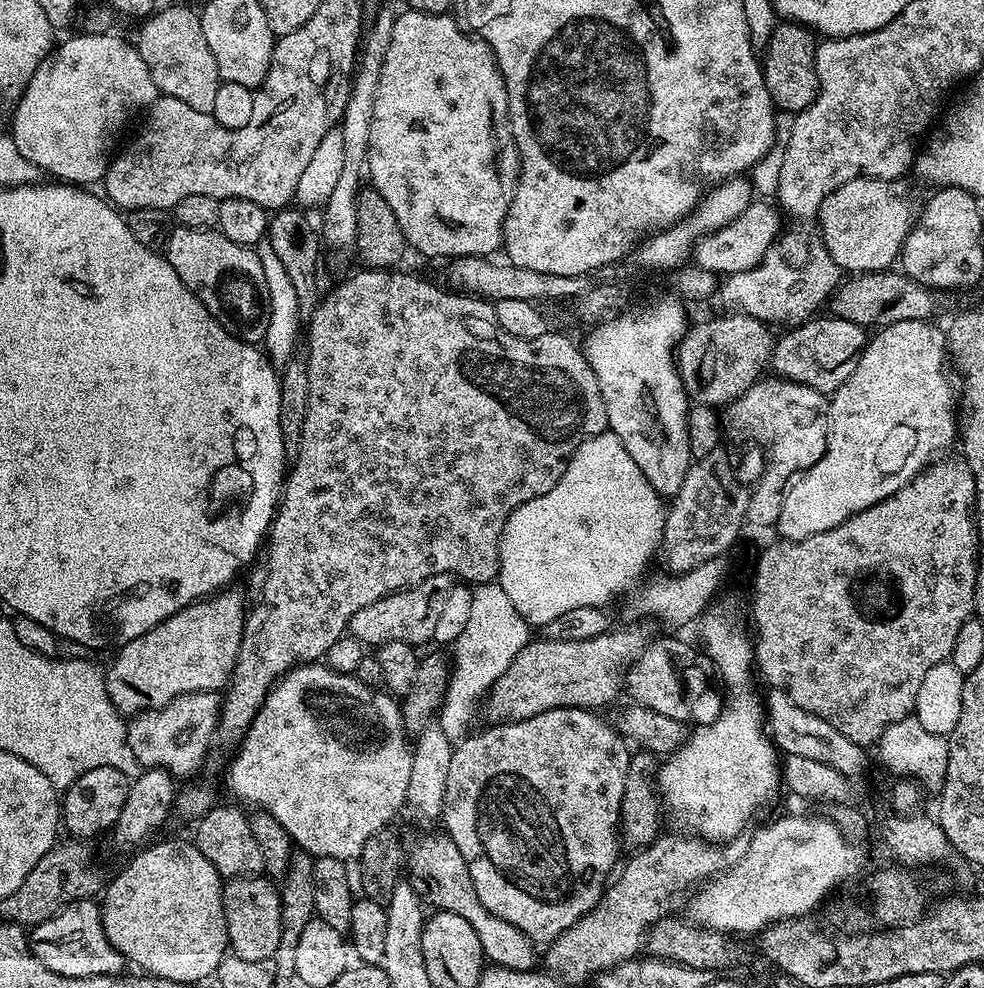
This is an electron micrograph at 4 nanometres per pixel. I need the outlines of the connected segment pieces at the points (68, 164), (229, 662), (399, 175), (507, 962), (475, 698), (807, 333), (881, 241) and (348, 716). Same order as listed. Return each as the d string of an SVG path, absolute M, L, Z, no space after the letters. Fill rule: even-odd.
M85 31L84 36L72 36L69 40L64 40L55 45L48 56L38 66L38 70L34 70L34 78L30 78L30 82L25 86L24 93L20 95L19 100L14 105L14 111L10 117L10 135L14 146L18 146L18 150L22 150L22 158L30 158L30 162L34 162L34 166L40 168L41 173L50 175L57 181L65 184L75 184L77 186L96 186L103 181L106 170L110 161L114 156L114 149L117 147L116 135L120 132L120 127L128 120L131 112L147 110L152 107L158 95L154 78L150 78L150 70L146 70L146 62L142 62L140 51L137 50L135 43L123 40L120 36L112 36L108 32L89 32Z
M221 590L203 600L195 600L190 606L178 610L178 614L158 622L154 630L146 630L142 638L119 645L112 665L107 665L104 681L110 700L120 713L131 718L140 712L149 712L151 708L165 708L187 692L220 692L227 685L242 646L246 617L243 594L232 591Z
M411 10L401 11L394 22L394 30L390 38L390 46L386 46L386 58L382 62L382 70L378 78L378 94L374 98L374 118L370 122L370 146L368 147L368 170L367 179L370 181L371 187L378 190L378 194L382 194L382 198L386 198L390 210L394 210L394 218L398 218L398 226L402 226L402 234L406 241L407 247L412 248L416 252L421 252L424 256L448 256L447 258L455 258L461 256L483 256L495 257L495 252L501 251L504 242L504 219L510 210L510 202L516 193L516 184L520 180L520 155L516 149L516 143L512 137L512 125L508 122L508 95L506 94L506 86L504 79L500 73L500 68L496 65L496 56L492 52L491 46L485 40L481 40L479 36L473 36L464 31L451 15L445 14L435 16L434 14L422 14L421 12L413 12Z
M426 837L420 841L418 847L409 853L408 866L411 872L422 882L425 882L429 894L434 897L436 905L444 906L445 911L456 913L466 918L474 932L478 934L482 944L485 959L495 967L533 971L536 967L535 943L528 936L522 934L516 926L510 925L496 915L490 915L482 902L478 902L477 891L474 890L473 879L470 878L469 867L465 858L458 851L458 846L447 837Z
M499 582L477 584L471 589L472 605L468 608L468 621L450 651L451 672L448 677L448 692L438 713L438 726L446 738L459 742L469 735L472 719L488 691L510 670L514 658L527 646L530 639L529 621L517 610L514 602L506 598Z
M820 314L809 318L803 324L787 329L784 337L777 339L772 348L770 368L777 377L793 380L810 386L825 394L835 392L858 366L858 358L870 336L861 325L849 320L838 320L831 314Z
M862 175L857 180L838 186L838 190L825 198L820 207L818 231L824 237L824 245L828 247L830 258L834 258L834 262L845 273L883 272L899 261L904 243L912 232L914 214L912 218L911 202L902 193L896 192L896 187L895 183L887 180Z
M324 662L302 664L284 673L268 691L264 705L260 707L260 712L254 718L250 730L238 745L240 753L233 758L232 765L228 768L228 788L238 799L245 800L248 804L260 804L256 805L259 811L273 816L278 826L286 830L286 834L297 849L308 853L313 858L338 858L345 862L352 862L360 857L366 842L374 834L387 829L392 824L390 822L395 818L396 811L405 807L410 786L412 749L410 737L404 729L404 714L397 697L379 687L362 683L354 674L348 673L347 676L344 672L335 672L334 669L327 668Z

